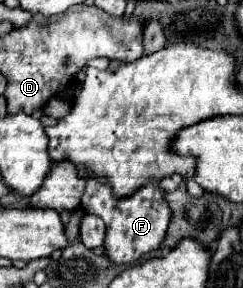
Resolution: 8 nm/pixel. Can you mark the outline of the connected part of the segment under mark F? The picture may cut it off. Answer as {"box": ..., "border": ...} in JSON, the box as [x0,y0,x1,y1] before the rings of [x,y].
{"box":[81,177,171,265],"border":[[[91,177],[91,181],[87,181],[87,185],[85,185],[85,193],[81,197],[81,207],[85,209],[85,213],[93,213],[105,221],[107,257],[117,265],[133,263],[141,255],[155,251],[161,245],[165,231],[169,227],[169,219],[171,219],[169,203],[165,201],[159,181],[145,183],[145,187],[137,189],[129,197],[115,197],[107,181],[103,181],[99,177]]]}

